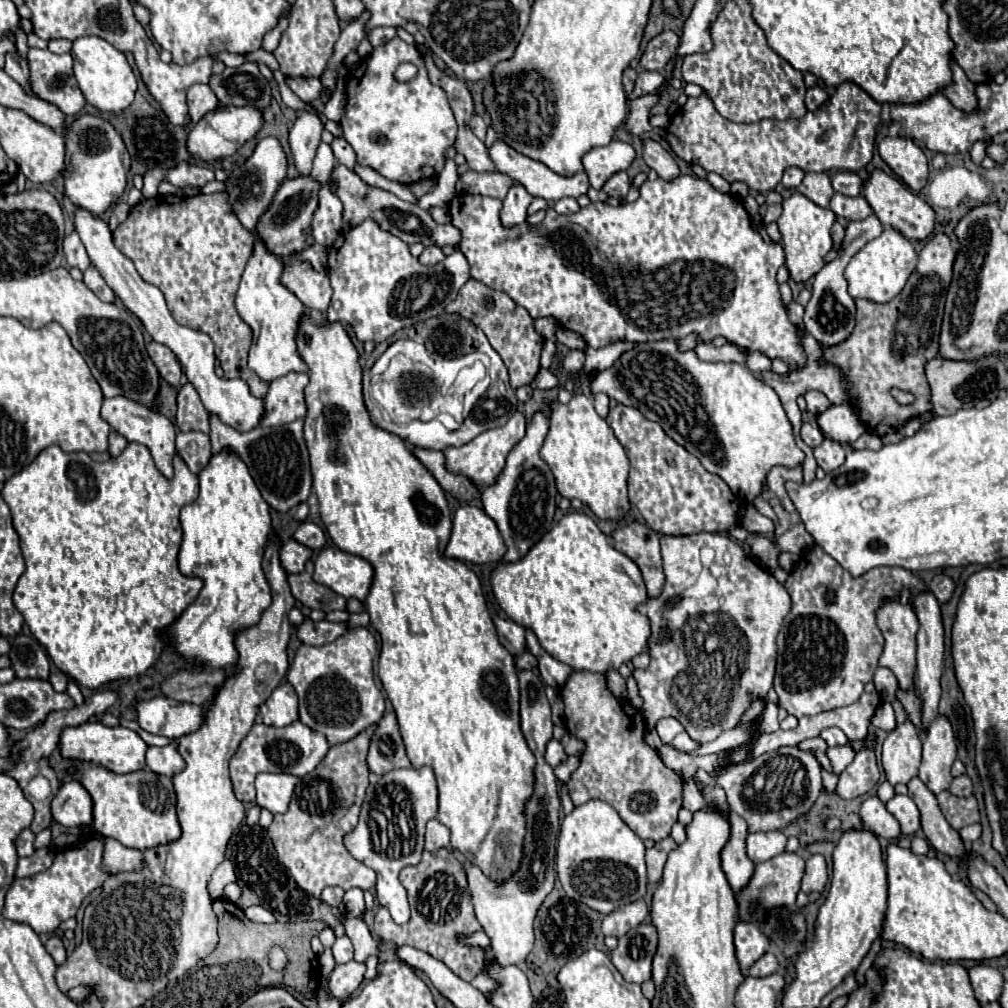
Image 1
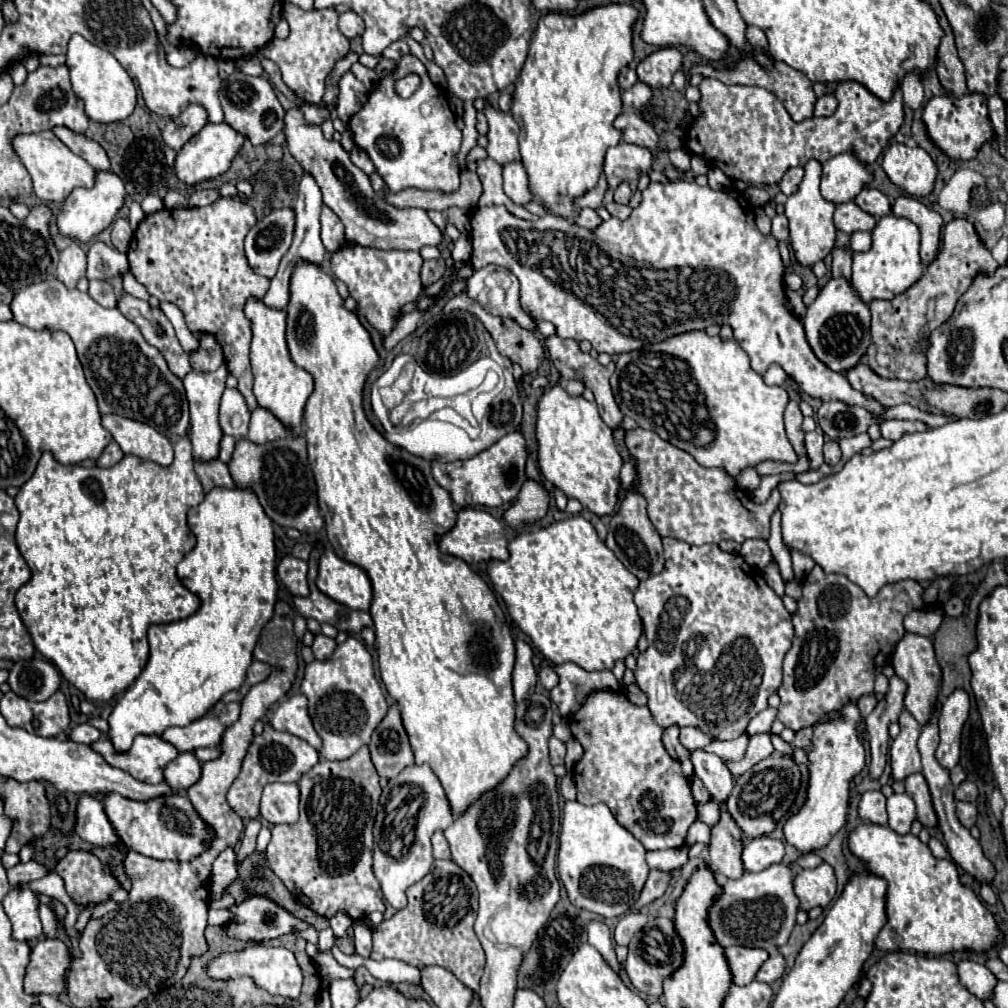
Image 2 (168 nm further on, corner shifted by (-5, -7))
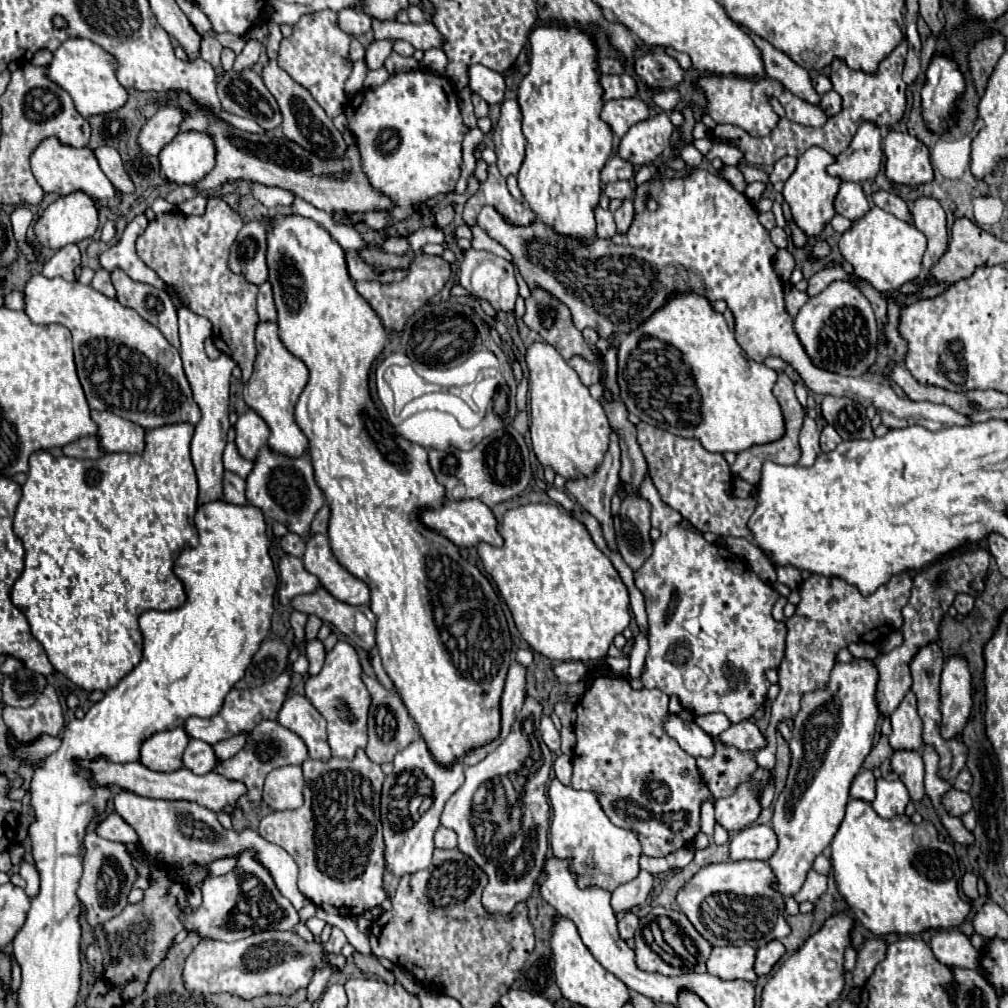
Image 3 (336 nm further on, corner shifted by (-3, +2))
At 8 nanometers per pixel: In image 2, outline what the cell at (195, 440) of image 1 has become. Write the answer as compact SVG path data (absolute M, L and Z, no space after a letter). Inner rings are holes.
M195 462L197 478L205 492L211 492L213 488L235 488L235 482L229 474L229 468L221 462Z

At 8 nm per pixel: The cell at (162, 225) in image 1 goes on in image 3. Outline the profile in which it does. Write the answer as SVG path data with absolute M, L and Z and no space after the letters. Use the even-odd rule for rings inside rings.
M209 199L205 213L199 217L183 215L179 211L177 213L175 211L159 213L153 221L149 221L145 233L139 235L137 255L167 285L171 285L177 291L177 295L181 297L181 301L187 309L191 309L197 315L207 317L213 323L215 347L221 353L229 355L239 365L241 383L245 383L251 377L253 363L255 363L253 335L255 335L255 325L259 321L259 317L257 317L257 291L259 291L259 287L249 285L249 281L245 281L245 277L241 277L239 273L233 273L229 269L229 249L231 249L237 233L241 231L241 227L243 227L243 221L241 221L239 213L225 199Z

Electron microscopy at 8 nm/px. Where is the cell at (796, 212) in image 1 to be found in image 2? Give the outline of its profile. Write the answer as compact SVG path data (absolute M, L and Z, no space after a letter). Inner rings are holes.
M809 160L805 164L805 176L797 192L793 192L785 202L785 216L789 218L789 230L791 230L791 246L795 250L797 260L803 266L811 266L823 260L835 246L835 232L837 232L837 228L833 226L835 204L819 194L819 180L821 180L821 162Z

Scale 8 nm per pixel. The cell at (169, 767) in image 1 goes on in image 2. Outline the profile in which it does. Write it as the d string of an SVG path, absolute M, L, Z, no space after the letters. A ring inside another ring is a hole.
M181 752L171 766L165 770L165 780L171 786L183 786L185 790L191 788L201 778L201 762L193 752Z

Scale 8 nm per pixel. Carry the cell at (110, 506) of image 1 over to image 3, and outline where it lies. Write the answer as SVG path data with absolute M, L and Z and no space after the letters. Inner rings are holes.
M177 423L177 425L167 425L159 429L147 431L147 447L143 455L131 455L131 453L107 453L101 459L73 459L73 457L55 457L47 451L35 451L29 457L29 473L27 481L21 487L23 497L17 505L17 513L13 519L13 531L15 535L23 541L25 547L25 569L21 577L15 581L13 591L11 591L11 601L13 605L27 617L29 627L33 637L43 645L51 665L63 673L67 679L71 679L77 687L85 691L107 691L119 683L129 671L133 671L143 655L143 637L139 631L139 615L149 609L157 611L171 611L177 609L185 603L185 587L183 583L175 577L173 573L173 563L187 547L187 543L195 537L195 543L198 540L197 531L191 525L191 519L197 511L197 501L199 501L199 489L197 489L197 477L195 469L189 457L189 443L193 437L193 425L189 423Z

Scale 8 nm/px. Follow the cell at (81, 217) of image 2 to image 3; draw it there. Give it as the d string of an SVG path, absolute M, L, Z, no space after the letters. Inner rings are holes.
M69 193L65 197L59 197L57 201L53 201L43 215L39 217L37 225L35 225L35 235L37 241L41 243L41 247L51 247L51 249L61 249L69 243L79 243L87 237L91 237L97 231L99 225L99 207L93 201L93 197L89 197L87 193Z

